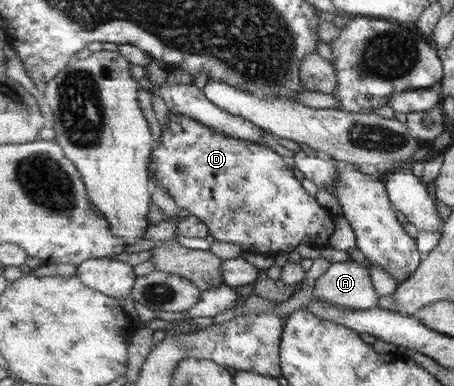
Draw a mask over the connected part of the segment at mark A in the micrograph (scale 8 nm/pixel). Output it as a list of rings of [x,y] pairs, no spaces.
[[[353,259],[333,262],[326,272],[315,280],[313,295],[323,301],[352,310],[378,307],[381,297],[372,282],[370,269]]]

